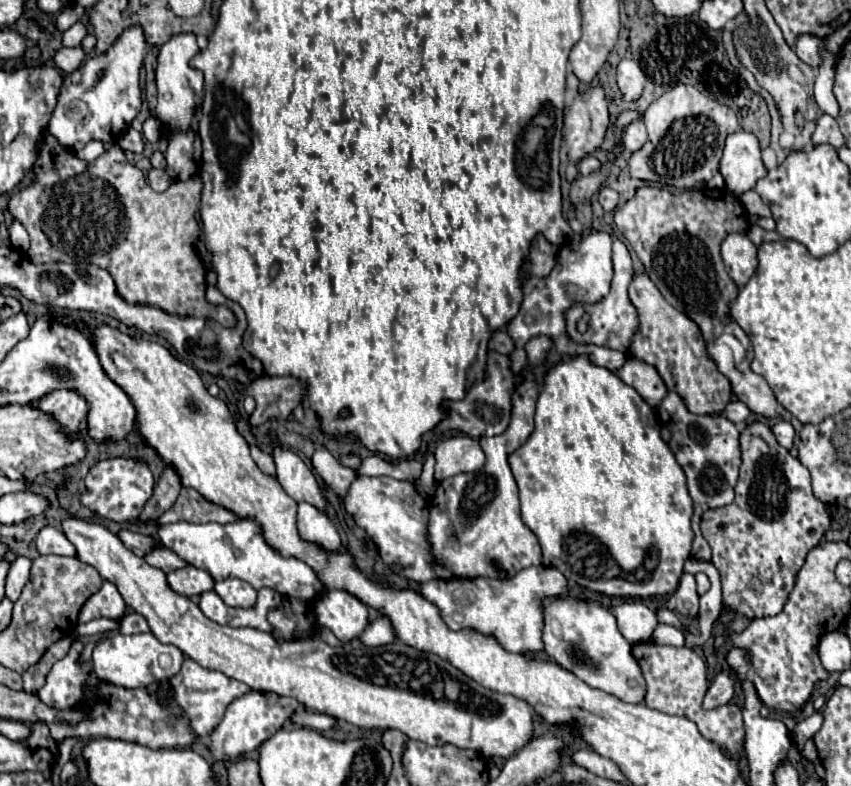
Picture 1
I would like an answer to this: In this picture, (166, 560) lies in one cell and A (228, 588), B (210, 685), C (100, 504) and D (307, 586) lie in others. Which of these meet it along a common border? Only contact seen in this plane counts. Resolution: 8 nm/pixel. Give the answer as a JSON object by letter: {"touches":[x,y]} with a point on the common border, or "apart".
{"A":"apart","B":"apart","C":"apart","D":{"touches":[172,550]}}

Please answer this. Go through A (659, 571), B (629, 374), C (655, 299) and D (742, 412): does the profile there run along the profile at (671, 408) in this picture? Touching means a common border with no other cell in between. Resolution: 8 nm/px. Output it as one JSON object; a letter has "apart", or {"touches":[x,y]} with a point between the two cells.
{"A":{"touches":[688,493]},"B":{"touches":[662,400]},"C":{"touches":[690,410]},"D":{"touches":[730,420]}}

